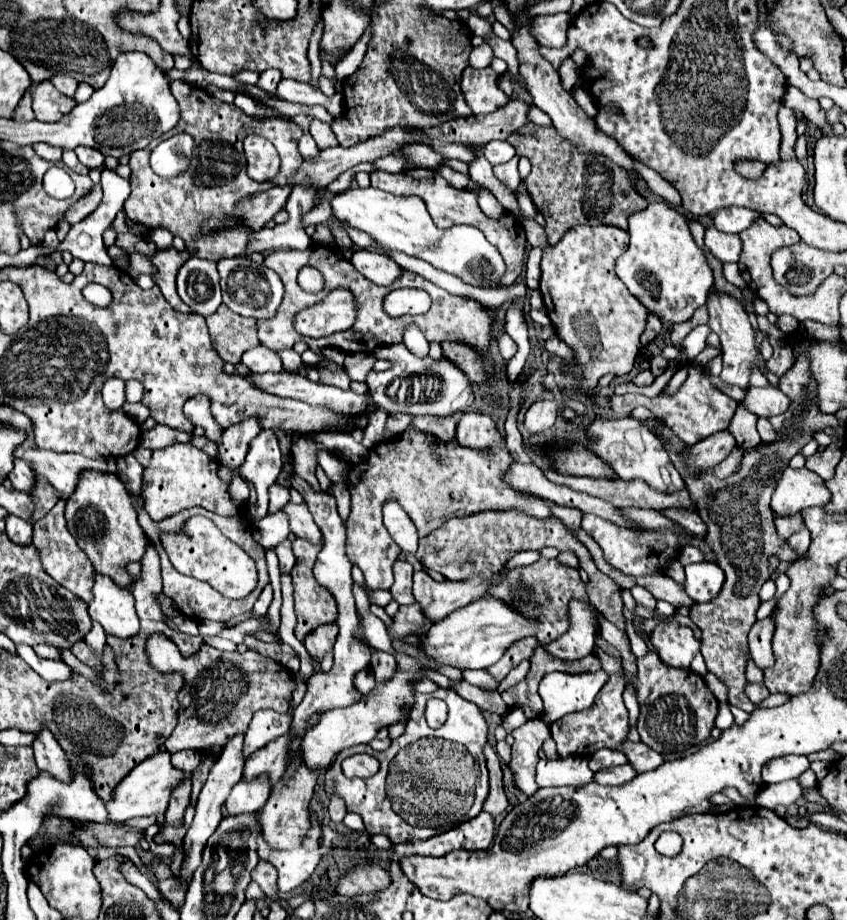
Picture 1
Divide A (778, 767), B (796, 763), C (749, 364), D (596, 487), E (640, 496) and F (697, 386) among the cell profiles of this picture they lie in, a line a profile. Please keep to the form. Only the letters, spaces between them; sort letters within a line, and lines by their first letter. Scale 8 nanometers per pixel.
A B
C
D E
F

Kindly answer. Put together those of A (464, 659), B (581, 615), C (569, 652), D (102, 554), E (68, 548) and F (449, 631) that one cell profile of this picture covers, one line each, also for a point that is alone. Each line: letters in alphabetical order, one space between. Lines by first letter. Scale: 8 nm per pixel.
A F
B C
D
E

